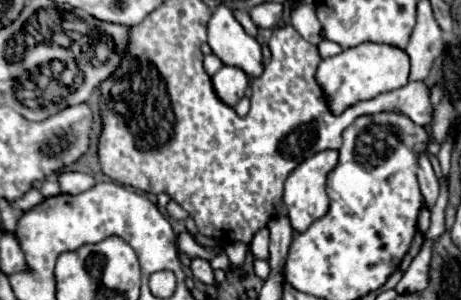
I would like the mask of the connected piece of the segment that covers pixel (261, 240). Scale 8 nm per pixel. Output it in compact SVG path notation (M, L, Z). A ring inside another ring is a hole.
M262 228L256 232L254 240L250 242L250 250L258 260L268 260L270 252L268 252L268 230Z

